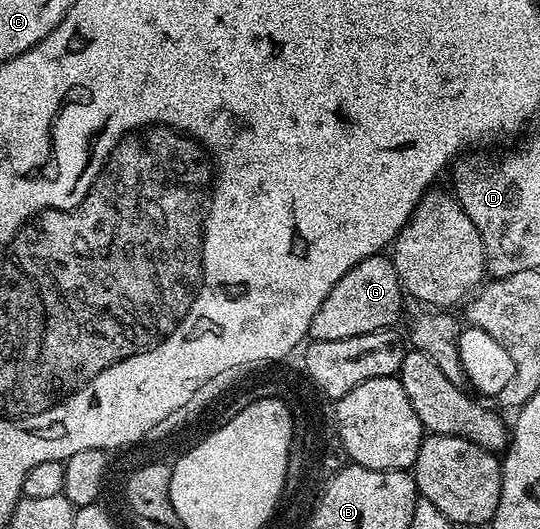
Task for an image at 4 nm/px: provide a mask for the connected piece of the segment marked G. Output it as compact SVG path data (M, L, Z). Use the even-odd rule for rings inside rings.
M385 255L363 259L331 287L327 299L323 299L323 307L319 307L315 319L311 319L309 337L315 341L351 339L355 335L396 326L397 316L401 313L401 297L401 280L392 260Z

